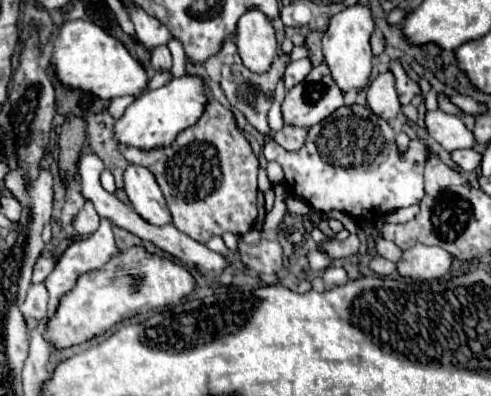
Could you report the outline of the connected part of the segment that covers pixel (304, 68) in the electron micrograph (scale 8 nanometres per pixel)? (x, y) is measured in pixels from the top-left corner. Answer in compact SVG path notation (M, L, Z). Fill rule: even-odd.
M303 58L303 60L295 60L295 62L289 62L287 68L285 68L285 88L293 88L295 84L303 82L303 78L311 72L311 60L309 58Z

